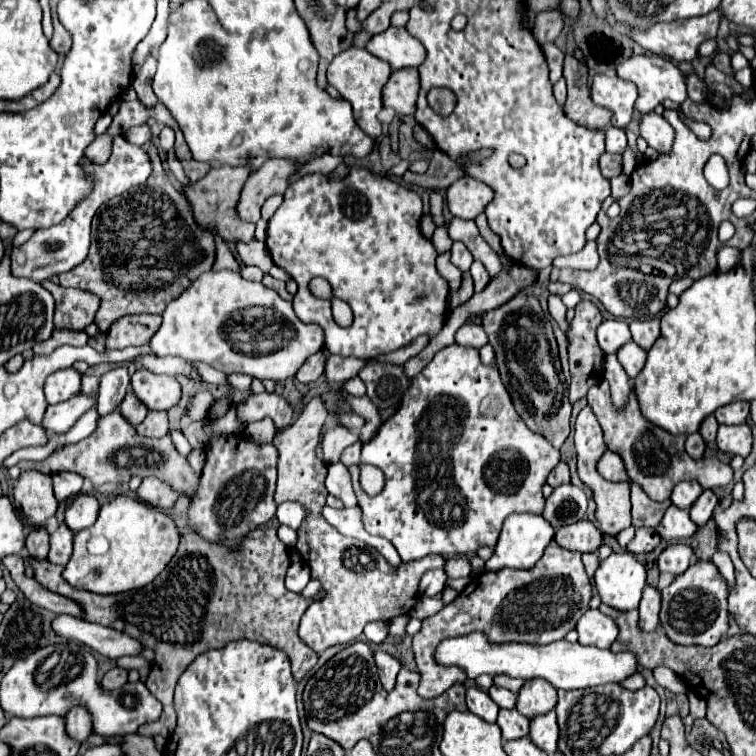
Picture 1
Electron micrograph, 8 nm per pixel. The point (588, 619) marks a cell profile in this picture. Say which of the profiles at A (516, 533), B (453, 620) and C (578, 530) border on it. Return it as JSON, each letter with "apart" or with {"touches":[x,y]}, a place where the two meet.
{"A":"apart","B":{"touches":[580,617]},"C":"apart"}

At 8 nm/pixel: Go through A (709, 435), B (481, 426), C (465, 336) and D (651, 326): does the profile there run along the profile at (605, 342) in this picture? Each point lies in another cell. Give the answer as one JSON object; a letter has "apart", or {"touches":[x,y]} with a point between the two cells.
{"A":"apart","B":"apart","C":"apart","D":{"touches":[629,329]}}

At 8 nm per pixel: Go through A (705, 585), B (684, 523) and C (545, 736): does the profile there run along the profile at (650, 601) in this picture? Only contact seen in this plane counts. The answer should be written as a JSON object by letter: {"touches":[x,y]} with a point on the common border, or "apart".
{"A":{"touches":[659,609]},"B":"apart","C":"apart"}

